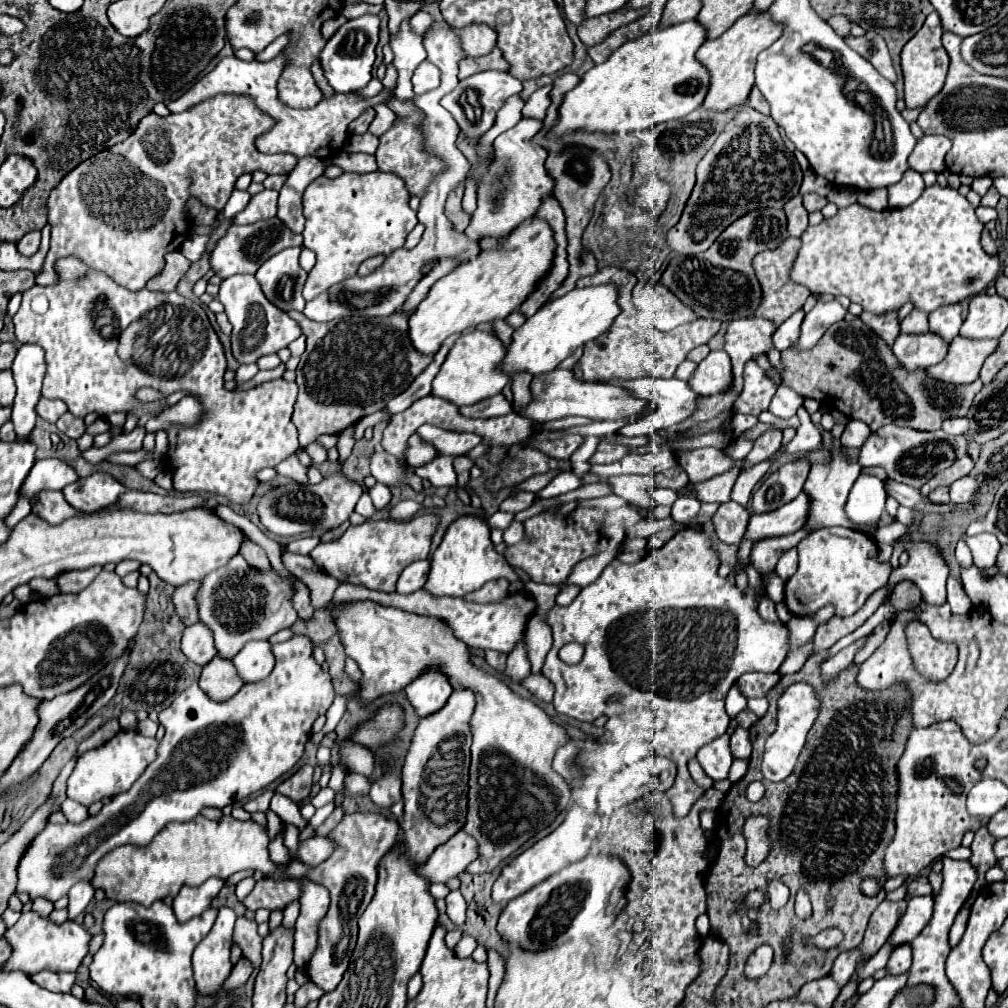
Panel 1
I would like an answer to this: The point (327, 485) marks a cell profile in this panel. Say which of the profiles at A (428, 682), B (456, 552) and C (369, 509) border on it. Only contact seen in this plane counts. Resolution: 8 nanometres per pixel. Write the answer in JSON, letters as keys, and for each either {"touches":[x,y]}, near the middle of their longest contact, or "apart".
{"A":"apart","B":"apart","C":{"touches":[358,499]}}

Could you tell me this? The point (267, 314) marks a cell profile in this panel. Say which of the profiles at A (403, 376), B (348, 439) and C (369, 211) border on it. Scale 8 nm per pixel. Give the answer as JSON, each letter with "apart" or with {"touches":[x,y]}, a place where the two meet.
{"A":{"touches":[295,321]},"B":"apart","C":"apart"}

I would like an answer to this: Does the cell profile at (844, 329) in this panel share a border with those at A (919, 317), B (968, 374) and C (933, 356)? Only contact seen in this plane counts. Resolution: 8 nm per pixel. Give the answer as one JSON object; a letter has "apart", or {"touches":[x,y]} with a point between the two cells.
{"A":"apart","B":{"touches":[947,382]},"C":{"touches":[902,365]}}

